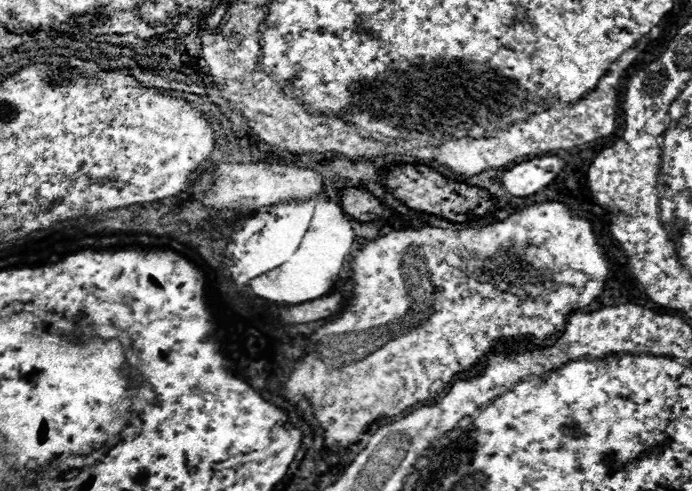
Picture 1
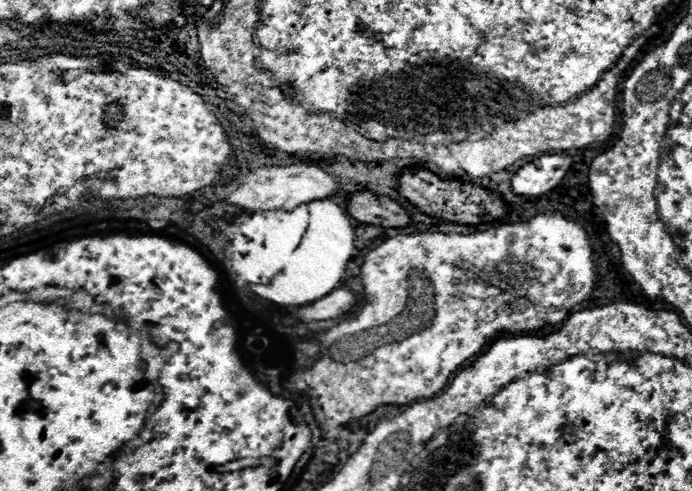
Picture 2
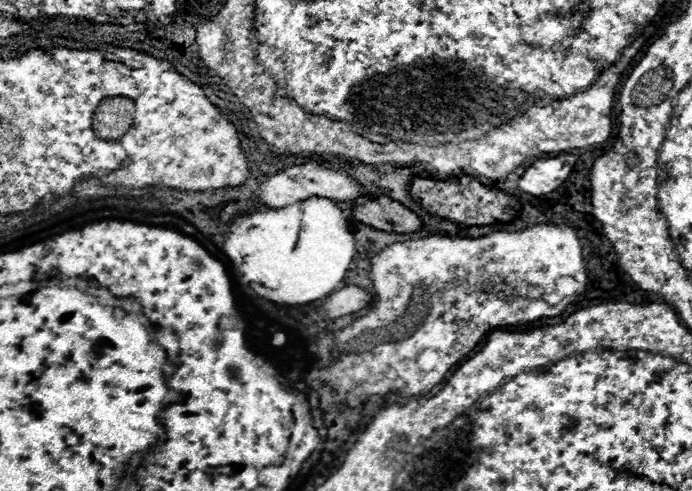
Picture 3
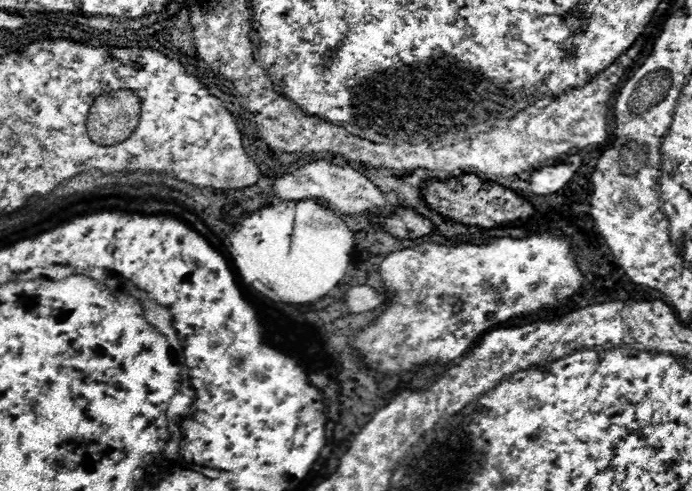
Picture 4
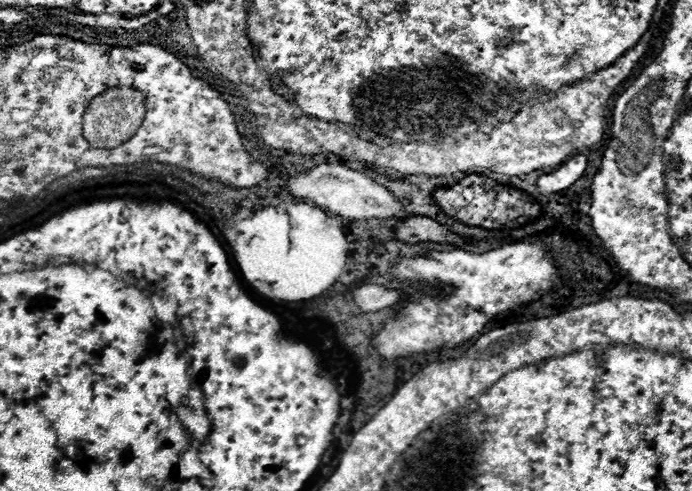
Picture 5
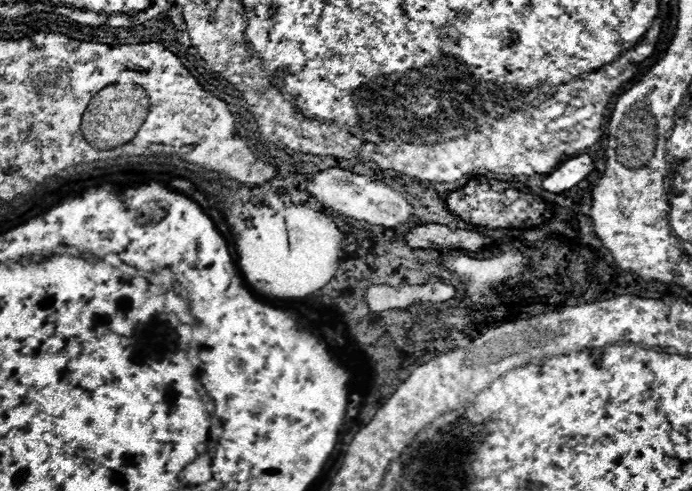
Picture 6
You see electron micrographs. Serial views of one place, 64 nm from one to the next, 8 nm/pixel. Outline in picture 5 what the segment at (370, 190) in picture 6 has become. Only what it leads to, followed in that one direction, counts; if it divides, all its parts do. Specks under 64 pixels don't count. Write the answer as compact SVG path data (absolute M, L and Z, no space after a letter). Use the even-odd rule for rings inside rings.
M320 164L310 168L308 172L296 174L292 176L286 186L284 186L294 198L308 198L314 204L322 206L324 210L344 216L344 218L352 218L352 220L368 220L368 218L402 218L404 210L400 206L400 202L378 182L374 182L372 178L364 176L362 172L356 172L348 166L342 164Z

